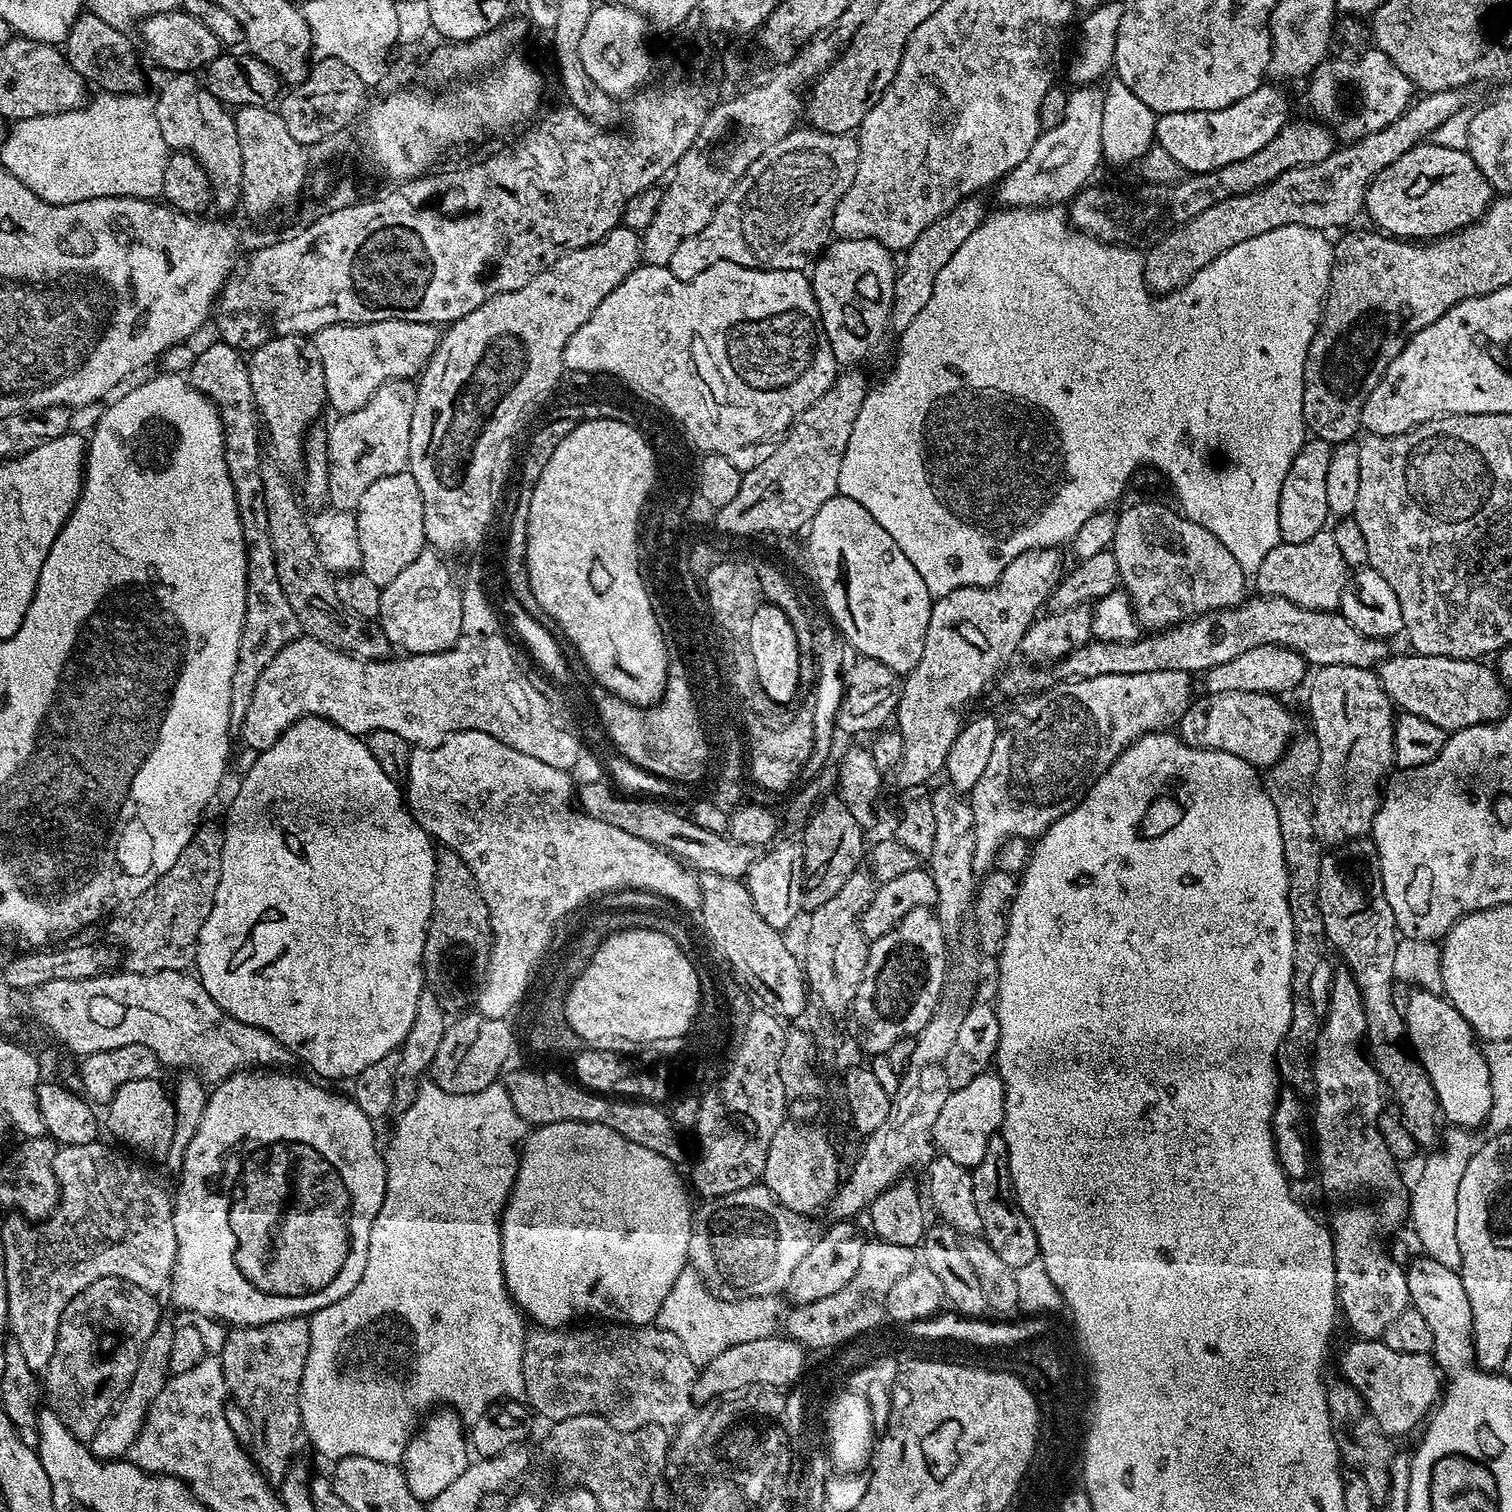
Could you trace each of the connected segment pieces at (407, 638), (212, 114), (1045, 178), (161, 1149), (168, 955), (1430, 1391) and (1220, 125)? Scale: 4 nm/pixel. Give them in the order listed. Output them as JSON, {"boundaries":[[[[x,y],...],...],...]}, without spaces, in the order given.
{"boundaries":[[[[426,550],[422,554],[418,554],[418,558],[414,558],[414,562],[410,562],[410,566],[406,566],[406,570],[402,570],[402,574],[398,574],[398,578],[394,578],[394,582],[390,582],[380,589],[378,623],[393,649],[405,648],[405,653],[421,656],[431,652],[444,652],[448,648],[453,648],[456,641],[461,639],[461,585],[452,577],[447,563],[449,564],[449,561],[441,553]]],[[[178,72],[167,77],[168,81],[160,88],[160,97],[155,97],[158,127],[162,129],[162,138],[166,138],[169,149],[189,152],[206,170],[212,187],[212,208],[220,212],[232,212],[241,203],[242,197],[242,146],[238,146],[236,117],[214,94],[210,94],[199,75],[190,72]]],[[[1076,86],[1068,92],[1066,104],[1066,118],[1053,128],[1041,131],[1040,136],[1030,146],[1030,154],[1014,166],[1012,172],[1008,172],[995,185],[997,205],[1004,208],[1042,208],[1045,206],[1060,206],[1071,201],[1072,197],[1089,183],[1088,180],[1096,172],[1096,167],[1104,160],[1102,148],[1102,112],[1104,93],[1096,86]]],[[[159,1079],[126,1082],[126,1086],[114,1094],[106,1106],[108,1128],[125,1144],[125,1149],[133,1153],[141,1152],[144,1156],[167,1157],[170,1142],[174,1138],[174,1106],[167,1087],[159,1084]]],[[[201,823],[186,850],[178,854],[174,866],[170,866],[154,886],[147,888],[137,900],[131,901],[112,918],[117,920],[107,921],[109,934],[120,936],[122,964],[127,971],[182,972],[193,967],[198,934],[202,934],[202,926],[210,918],[218,878],[222,878],[223,841],[224,829],[219,823]]],[[[1356,1338],[1353,1341],[1340,1360],[1343,1379],[1359,1392],[1368,1406],[1368,1413],[1385,1436],[1397,1438],[1410,1431],[1435,1409],[1441,1399],[1442,1372],[1435,1359],[1429,1354],[1398,1354],[1398,1350],[1390,1350],[1380,1338]]],[[[1265,82],[1260,85],[1254,94],[1246,94],[1242,102],[1234,102],[1234,106],[1226,106],[1222,110],[1213,112],[1165,112],[1156,121],[1155,143],[1178,166],[1182,166],[1185,173],[1199,174],[1201,172],[1217,172],[1222,166],[1230,166],[1234,162],[1242,162],[1242,158],[1250,158],[1250,154],[1258,154],[1278,130],[1282,130],[1284,124],[1289,123],[1288,116],[1288,96],[1280,88],[1275,88],[1271,82]]]]}

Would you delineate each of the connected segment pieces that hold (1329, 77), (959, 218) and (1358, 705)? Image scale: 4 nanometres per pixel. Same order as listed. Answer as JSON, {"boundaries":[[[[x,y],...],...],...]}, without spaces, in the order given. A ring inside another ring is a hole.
{"boundaries":[[[[1369,46],[1357,60],[1325,58],[1312,71],[1308,84],[1311,115],[1332,129],[1337,141],[1361,140],[1397,120],[1413,103],[1414,85],[1380,48]]],[[[975,195],[958,202],[958,206],[926,226],[926,230],[922,230],[922,234],[918,234],[916,241],[903,253],[904,268],[902,264],[894,282],[890,321],[893,333],[904,332],[906,326],[910,326],[914,318],[918,318],[920,311],[926,307],[926,302],[930,302],[930,294],[934,294],[934,278],[938,278],[938,270],[942,270],[942,266],[946,266],[946,262],[954,258],[954,250],[958,250],[958,246],[962,246],[962,242],[966,242],[966,238],[970,238],[970,234],[974,234],[974,230],[978,230],[978,226],[984,221],[986,209],[980,199],[979,195]]],[[[1358,666],[1316,668],[1311,673],[1307,688],[1308,712],[1312,715],[1310,732],[1316,736],[1318,748],[1321,750],[1314,783],[1316,833],[1325,845],[1339,846],[1345,844],[1347,840],[1368,836],[1372,831],[1372,823],[1382,799],[1382,785],[1393,771],[1396,762],[1394,705],[1386,694],[1379,675],[1370,668]]]]}

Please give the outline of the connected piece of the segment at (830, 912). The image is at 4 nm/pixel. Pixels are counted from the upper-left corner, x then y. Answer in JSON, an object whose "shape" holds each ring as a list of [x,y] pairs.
{"shape":[[[857,870],[850,874],[845,886],[830,902],[823,903],[807,917],[808,941],[804,944],[804,956],[802,952],[804,975],[815,999],[832,1018],[849,1015],[858,986],[862,986],[870,942],[862,934],[860,919],[866,906],[870,906],[877,887],[871,871]]]}

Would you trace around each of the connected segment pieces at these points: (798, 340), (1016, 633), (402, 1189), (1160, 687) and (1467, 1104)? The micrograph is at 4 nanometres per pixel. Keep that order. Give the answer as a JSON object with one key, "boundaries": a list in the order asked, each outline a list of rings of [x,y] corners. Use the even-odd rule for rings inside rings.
{"boundaries":[[[[718,262],[693,280],[679,280],[674,278],[671,270],[659,268],[653,264],[637,266],[635,270],[624,279],[620,285],[590,314],[590,318],[566,342],[564,351],[564,366],[573,368],[599,368],[610,372],[617,372],[625,380],[629,380],[641,391],[649,392],[649,395],[657,396],[663,400],[668,408],[672,409],[679,421],[684,421],[688,432],[699,441],[703,448],[711,449],[714,456],[730,458],[730,462],[741,470],[747,470],[758,466],[758,462],[766,462],[770,454],[783,440],[785,432],[792,427],[793,420],[801,416],[807,408],[814,406],[826,390],[836,381],[838,365],[834,358],[834,350],[830,350],[830,342],[824,333],[824,327],[820,321],[818,302],[814,298],[811,279],[801,270],[766,270],[765,268],[747,268],[738,266],[734,262]]],[[[1035,548],[1026,554],[1018,554],[1018,558],[1014,558],[1014,562],[1010,562],[1010,566],[1006,566],[1006,570],[1002,570],[1002,574],[998,578],[996,584],[991,584],[988,588],[959,588],[945,596],[935,597],[932,601],[932,609],[930,610],[930,626],[926,626],[926,646],[922,648],[922,662],[918,662],[918,666],[910,673],[907,673],[902,680],[902,691],[900,693],[900,704],[896,707],[896,714],[894,717],[895,727],[901,734],[901,742],[904,749],[901,754],[901,762],[897,765],[894,771],[896,777],[897,789],[903,790],[910,786],[918,786],[919,784],[928,784],[936,775],[941,775],[944,772],[944,763],[950,754],[950,746],[954,746],[954,738],[958,738],[960,729],[966,723],[966,716],[963,712],[983,694],[988,688],[988,683],[995,681],[1009,667],[1010,661],[1008,659],[1013,655],[1014,657],[1019,653],[1020,643],[1026,634],[1026,630],[1030,630],[1030,626],[1035,624],[1038,619],[1040,607],[1045,607],[1046,601],[1051,597],[1052,591],[1056,585],[1060,583],[1062,577],[1065,575],[1066,567],[1064,568],[1064,560],[1060,557],[1061,549],[1055,548]]],[[[431,1078],[421,1083],[414,1102],[410,1102],[406,1111],[399,1113],[397,1120],[400,1121],[392,1132],[392,1141],[388,1148],[386,1144],[386,1198],[370,1230],[366,1270],[362,1270],[358,1286],[354,1286],[354,1290],[350,1290],[346,1298],[311,1313],[308,1320],[310,1350],[306,1354],[306,1366],[300,1387],[300,1423],[303,1435],[306,1438],[308,1436],[313,1446],[322,1455],[329,1456],[329,1461],[332,1462],[342,1459],[343,1456],[361,1456],[374,1458],[378,1462],[400,1464],[422,1417],[433,1406],[451,1406],[461,1421],[470,1426],[478,1422],[478,1418],[482,1418],[482,1414],[496,1401],[520,1400],[524,1396],[526,1320],[506,1286],[502,1270],[500,1216],[508,1204],[509,1194],[512,1193],[516,1171],[520,1169],[520,1147],[529,1135],[530,1125],[522,1119],[518,1110],[514,1110],[514,1102],[510,1102],[510,1094],[503,1083],[491,1084],[486,1086],[486,1090],[474,1094],[446,1094],[446,1090],[442,1090],[442,1086],[435,1084]]],[[[1154,670],[1142,674],[1102,674],[1098,678],[1056,682],[1053,683],[1052,687],[1035,693],[1031,698],[1021,699],[1017,703],[1020,705],[1013,712],[1006,713],[1004,720],[1002,716],[999,721],[1000,733],[994,742],[994,750],[990,753],[990,763],[986,765],[982,778],[978,778],[978,782],[972,787],[970,793],[970,803],[974,814],[974,870],[978,874],[987,874],[993,871],[998,850],[1007,840],[1010,838],[1026,838],[1031,841],[1033,838],[1038,838],[1051,824],[1058,822],[1058,818],[1062,818],[1070,810],[1074,810],[1078,806],[1078,802],[1082,802],[1082,798],[1088,793],[1090,786],[1094,786],[1094,782],[1098,782],[1098,778],[1102,778],[1102,774],[1106,774],[1110,770],[1112,763],[1135,740],[1142,738],[1148,732],[1168,730],[1179,725],[1182,714],[1186,714],[1186,710],[1192,705],[1194,699],[1192,680],[1194,680],[1193,673],[1183,672],[1182,670]]],[[[1423,990],[1413,991],[1408,1005],[1403,1005],[1404,1020],[1408,1024],[1410,1047],[1426,1070],[1440,1099],[1443,1119],[1449,1125],[1473,1130],[1487,1121],[1492,1105],[1492,1087],[1488,1057],[1478,1043],[1472,1028],[1458,1014],[1458,1010],[1443,995]],[[1477,1044],[1477,1045],[1476,1045]]]]}

